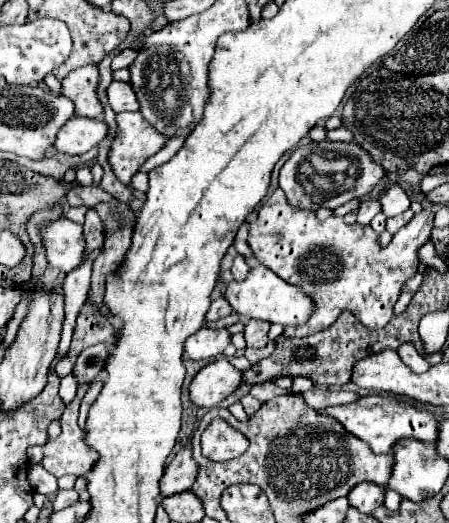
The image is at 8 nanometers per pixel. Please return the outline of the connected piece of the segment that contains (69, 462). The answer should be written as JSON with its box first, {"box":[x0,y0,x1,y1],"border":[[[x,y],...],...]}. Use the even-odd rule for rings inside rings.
{"box":[41,383,95,477],"border":[[[81,383],[77,387],[75,399],[65,407],[61,421],[61,435],[53,443],[45,443],[45,457],[41,465],[53,473],[55,477],[61,475],[83,475],[89,465],[95,463],[95,451],[85,445],[83,431],[77,425],[77,411],[83,395],[87,393],[89,383]]]}

